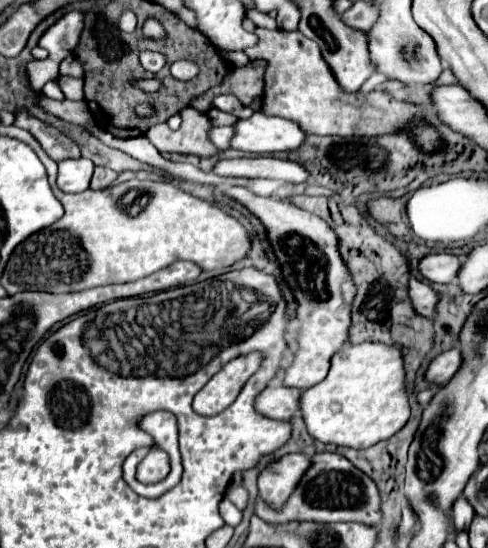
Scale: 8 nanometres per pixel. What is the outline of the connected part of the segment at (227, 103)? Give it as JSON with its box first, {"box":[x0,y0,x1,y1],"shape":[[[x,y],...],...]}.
{"box":[214,95,254,119],"shape":[[[218,95],[218,97],[214,99],[214,107],[220,109],[220,111],[226,111],[226,113],[232,113],[232,115],[236,115],[238,119],[246,119],[248,115],[254,113],[254,111],[250,111],[248,107],[244,107],[244,105],[240,103],[240,99],[234,97],[234,95]]]}

